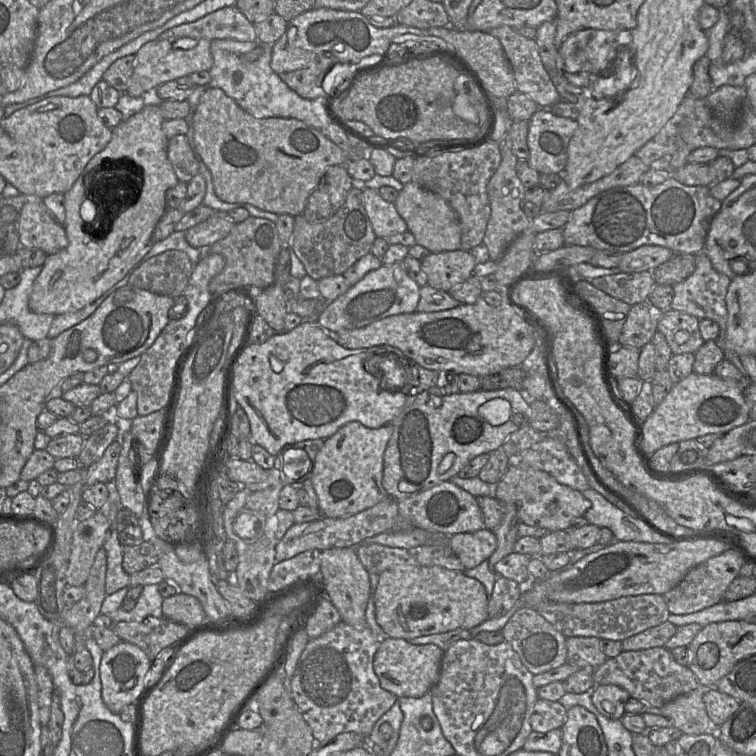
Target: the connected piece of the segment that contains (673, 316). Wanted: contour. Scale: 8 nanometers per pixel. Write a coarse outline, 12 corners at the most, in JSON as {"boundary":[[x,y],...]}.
{"boundary":[[663,311],[657,331],[672,354],[694,354],[705,342],[699,319]]}

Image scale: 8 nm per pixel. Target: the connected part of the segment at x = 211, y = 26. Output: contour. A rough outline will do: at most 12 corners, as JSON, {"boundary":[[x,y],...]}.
{"boundary":[[235,5],[174,26],[158,38],[257,40]]}

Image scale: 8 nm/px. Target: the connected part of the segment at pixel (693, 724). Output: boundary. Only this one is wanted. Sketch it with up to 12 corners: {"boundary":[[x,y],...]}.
{"boundary":[[703,694],[677,696],[660,707],[673,727],[690,735],[716,733]]}

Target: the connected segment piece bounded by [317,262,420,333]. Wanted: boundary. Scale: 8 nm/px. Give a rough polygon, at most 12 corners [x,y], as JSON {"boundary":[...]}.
{"boundary":[[402,262],[382,265],[327,304],[328,333],[417,311]]}

